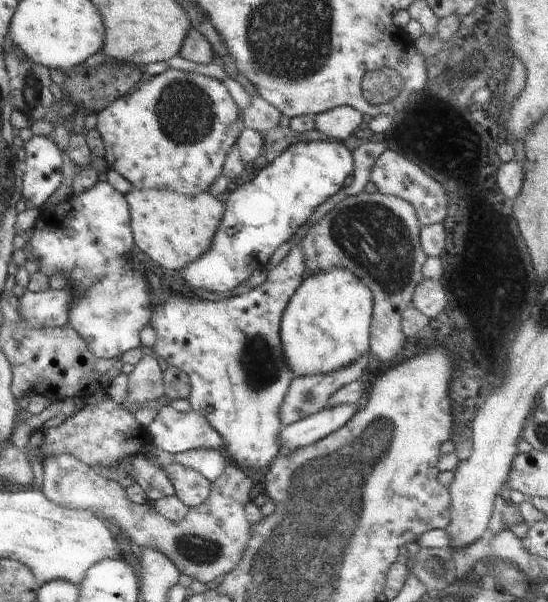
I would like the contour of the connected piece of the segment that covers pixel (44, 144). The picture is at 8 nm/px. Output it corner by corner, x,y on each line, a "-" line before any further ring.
33,135
24,148
21,198
29,206
41,209
61,185
62,152
50,136

